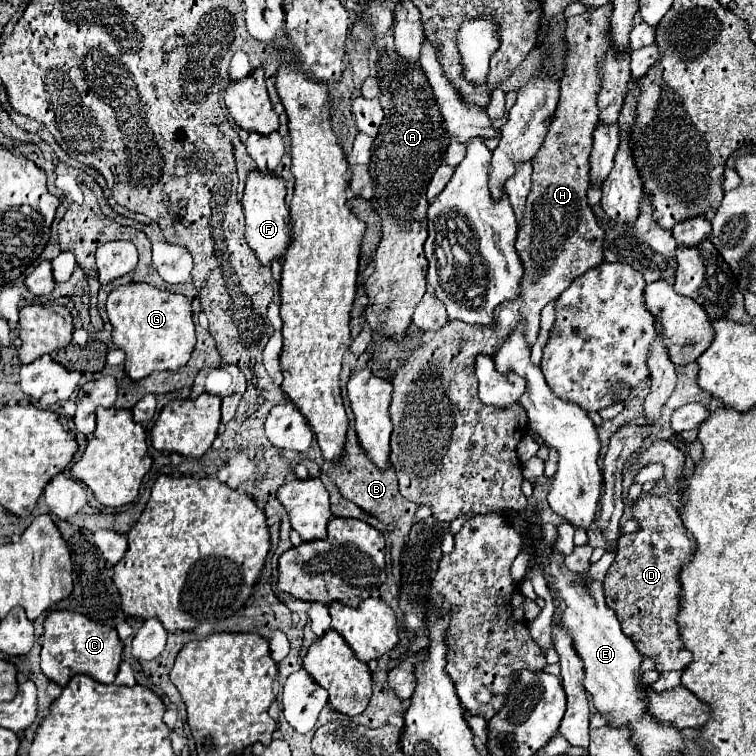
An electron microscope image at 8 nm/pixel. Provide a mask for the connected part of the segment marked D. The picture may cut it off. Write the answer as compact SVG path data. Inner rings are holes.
M641 495L633 505L633 517L641 523L641 529L619 537L617 559L603 581L605 601L617 613L621 629L633 639L641 655L651 655L657 661L659 673L681 671L691 663L691 653L683 645L677 625L681 601L679 573L693 559L695 541L667 497Z

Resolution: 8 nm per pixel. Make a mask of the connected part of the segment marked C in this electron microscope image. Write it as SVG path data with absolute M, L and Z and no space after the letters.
M51 611L45 619L41 643L41 669L57 685L65 687L75 673L85 673L99 683L113 683L119 671L123 643L113 627L99 625L73 611Z

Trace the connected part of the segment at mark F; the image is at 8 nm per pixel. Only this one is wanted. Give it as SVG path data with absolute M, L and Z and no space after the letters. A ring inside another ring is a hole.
M249 171L243 191L243 211L245 211L245 237L249 247L257 253L263 265L269 265L273 259L281 259L289 245L289 209L285 205L285 179L275 173Z

